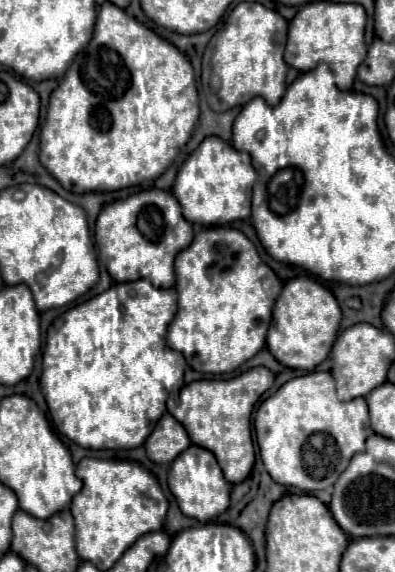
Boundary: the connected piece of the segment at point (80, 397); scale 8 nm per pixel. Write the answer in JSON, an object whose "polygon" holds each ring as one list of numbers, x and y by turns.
{"polygon":[[138,279,134,283,116,283,54,319,46,335,40,385,52,423,62,435,94,451,134,449,146,441,154,423,166,411,168,395,184,385,186,359,166,345,166,329,176,313,176,297,174,289,156,289,148,279]]}

